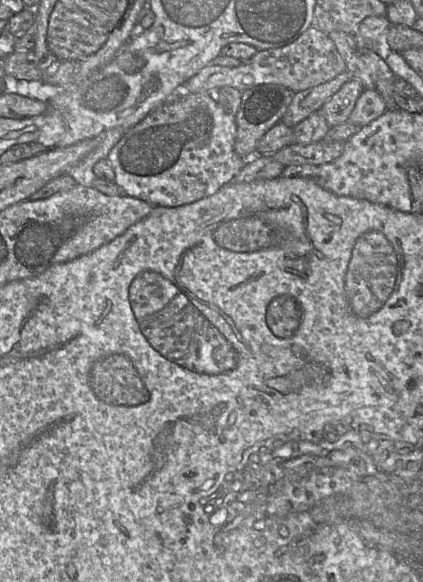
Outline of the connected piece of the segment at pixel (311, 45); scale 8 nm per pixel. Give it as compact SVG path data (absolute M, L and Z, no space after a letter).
M313 24L313 26L309 27L293 42L283 47L257 51L252 58L242 61L242 64L237 67L224 67L212 64L203 67L197 74L182 85L178 93L213 93L217 89L225 86L231 86L240 91L244 91L262 84L282 85L296 93L328 82L345 70L345 61L338 53L334 42L327 34L318 30Z

